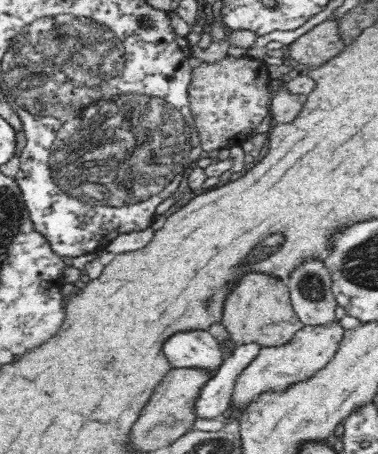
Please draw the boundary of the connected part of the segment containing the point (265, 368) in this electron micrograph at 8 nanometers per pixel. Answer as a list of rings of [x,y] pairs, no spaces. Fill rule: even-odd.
[[[339,319],[331,320],[321,326],[304,325],[287,346],[262,348],[235,381],[231,412],[242,411],[261,392],[285,390],[289,384],[305,380],[321,370],[335,356],[343,341],[345,330],[339,326],[338,321]]]

